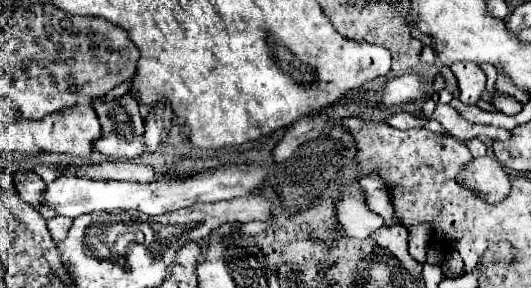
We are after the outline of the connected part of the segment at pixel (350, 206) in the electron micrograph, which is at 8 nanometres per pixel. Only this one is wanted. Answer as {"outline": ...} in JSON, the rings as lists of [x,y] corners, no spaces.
{"outline":[[[357,186],[343,190],[341,202],[337,202],[337,220],[345,232],[355,238],[367,238],[371,232],[385,226],[385,220],[367,208],[363,188]]]}

